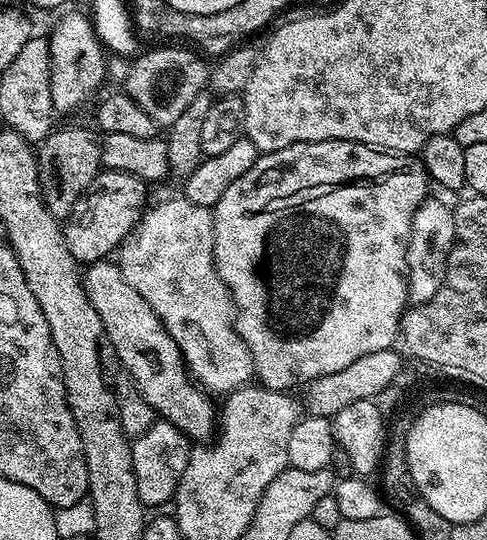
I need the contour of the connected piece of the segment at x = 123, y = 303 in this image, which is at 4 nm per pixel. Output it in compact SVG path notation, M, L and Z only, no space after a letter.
M106 258L104 260L97 261L96 264L88 265L88 267L86 267L83 272L83 283L85 285L85 293L87 294L87 298L91 298L91 306L95 306L95 314L99 314L99 322L103 322L103 330L105 331L105 340L107 341L108 347L109 344L111 347L113 347L114 354L117 355L119 359L121 359L121 364L123 367L125 367L122 369L124 369L127 375L129 375L133 380L133 384L139 390L139 394L143 398L147 398L147 402L151 402L154 413L156 413L160 419L171 422L182 432L184 436L188 436L190 441L208 441L210 437L214 435L215 429L219 424L218 405L216 403L213 405L214 397L210 395L210 393L206 392L205 389L202 388L201 385L198 384L197 381L189 375L189 365L186 364L185 359L183 358L183 354L179 350L179 346L175 346L175 338L171 338L171 334L163 326L163 322L155 314L155 310L151 310L151 306L146 302L144 298L141 297L139 290L133 289L133 287L131 287L129 283L126 282L126 280L123 278L123 274L121 273L121 269L117 267L116 263L114 263L112 259Z

